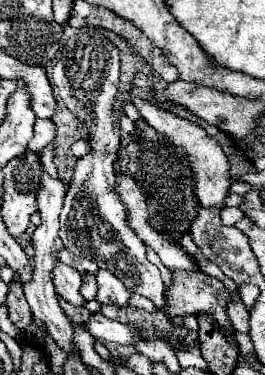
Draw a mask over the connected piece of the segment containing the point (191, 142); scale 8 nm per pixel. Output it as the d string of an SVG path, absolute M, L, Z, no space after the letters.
M137 72L135 76L135 88L131 90L133 94L133 104L137 106L137 110L141 112L141 116L145 118L145 122L155 128L161 136L165 136L165 140L173 146L173 148L181 148L183 150L183 156L189 160L189 168L193 172L193 178L195 178L195 194L199 198L199 202L209 208L209 206L215 206L215 208L221 208L223 202L225 202L225 196L229 194L229 184L231 184L231 176L229 176L229 162L227 162L227 156L223 154L221 146L207 136L207 132L189 122L189 120L183 120L183 118L177 118L173 114L167 114L165 110L161 110L157 104L151 102L151 84L153 84L153 78L151 76L145 76L141 72Z

